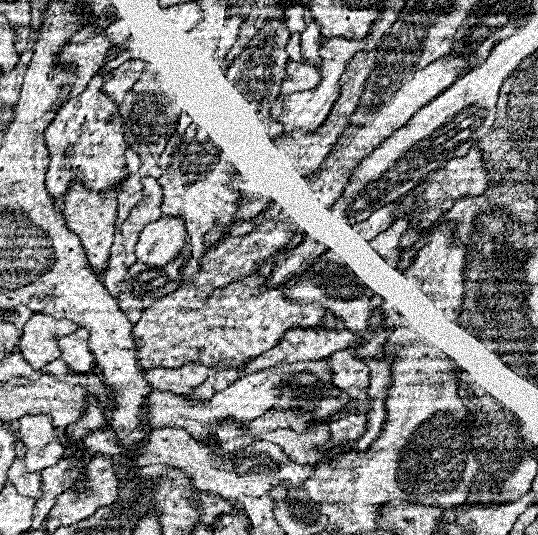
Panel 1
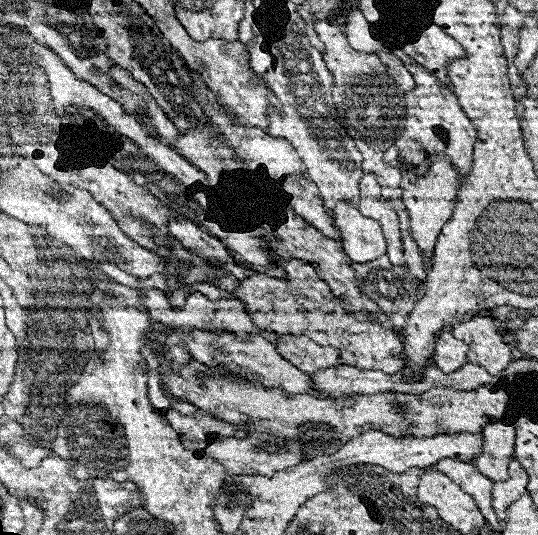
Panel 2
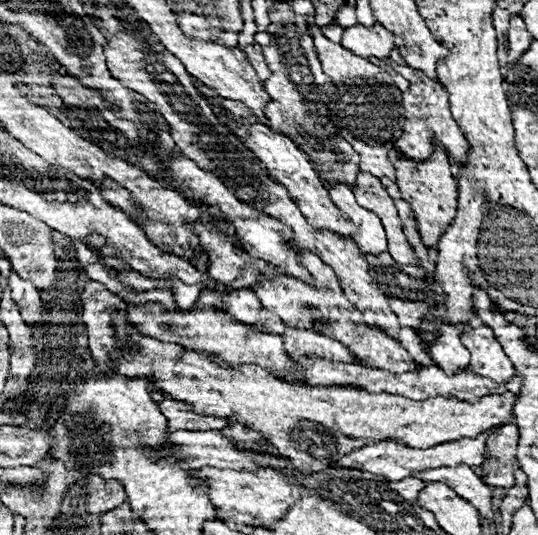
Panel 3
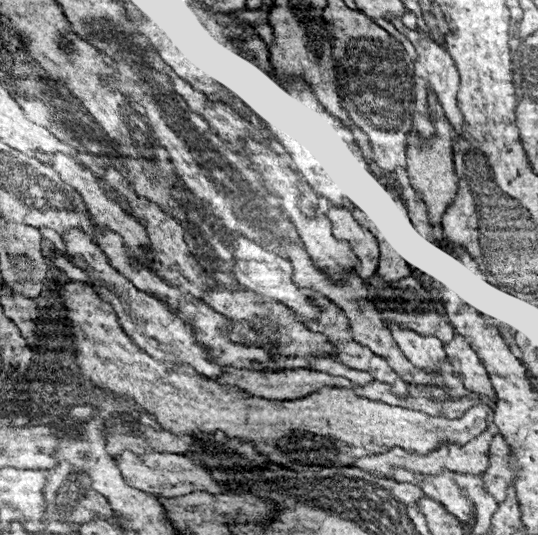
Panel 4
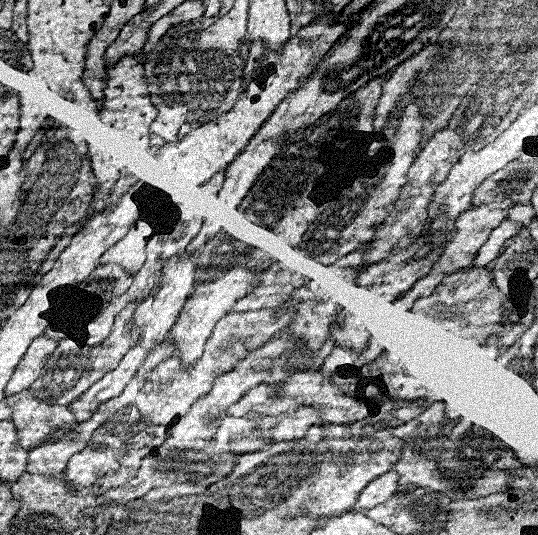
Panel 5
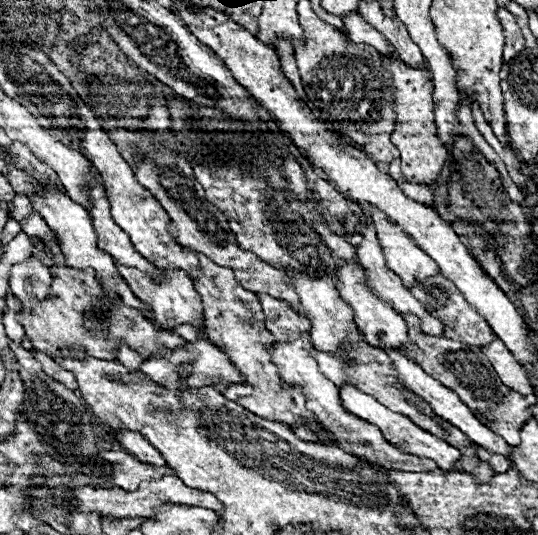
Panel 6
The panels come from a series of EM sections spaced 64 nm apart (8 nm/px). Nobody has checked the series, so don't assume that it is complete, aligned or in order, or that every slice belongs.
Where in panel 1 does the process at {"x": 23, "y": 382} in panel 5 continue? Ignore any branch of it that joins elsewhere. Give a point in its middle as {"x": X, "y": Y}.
{"x": 38, "y": 345}

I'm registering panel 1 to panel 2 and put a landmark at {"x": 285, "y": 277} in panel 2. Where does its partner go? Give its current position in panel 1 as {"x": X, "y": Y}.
{"x": 245, "y": 295}

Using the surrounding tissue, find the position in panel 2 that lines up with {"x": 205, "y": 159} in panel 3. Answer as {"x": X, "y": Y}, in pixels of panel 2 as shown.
{"x": 199, "y": 164}

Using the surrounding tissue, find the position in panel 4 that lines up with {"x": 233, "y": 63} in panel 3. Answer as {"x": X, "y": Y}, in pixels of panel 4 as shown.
{"x": 239, "y": 36}

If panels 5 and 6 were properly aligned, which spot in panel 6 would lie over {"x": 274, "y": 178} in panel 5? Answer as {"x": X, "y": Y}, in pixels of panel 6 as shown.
{"x": 265, "y": 182}

